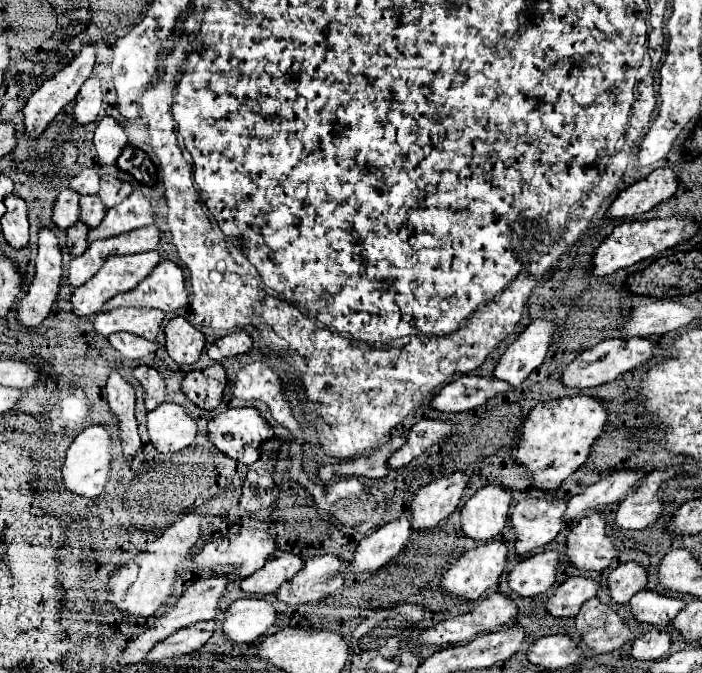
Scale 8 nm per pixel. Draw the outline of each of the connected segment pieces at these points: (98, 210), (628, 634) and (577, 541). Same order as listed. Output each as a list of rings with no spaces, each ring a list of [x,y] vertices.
[[[82,196],[80,198],[80,222],[90,228],[96,228],[106,216],[106,208],[98,196]]]
[[[598,598],[586,600],[574,622],[582,642],[594,654],[614,652],[626,642],[634,640],[634,634],[626,622]]]
[[[586,514],[566,536],[566,562],[572,568],[600,572],[610,566],[614,556],[616,550],[606,536],[604,514]]]

